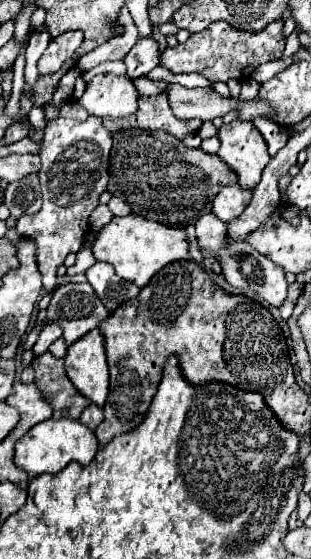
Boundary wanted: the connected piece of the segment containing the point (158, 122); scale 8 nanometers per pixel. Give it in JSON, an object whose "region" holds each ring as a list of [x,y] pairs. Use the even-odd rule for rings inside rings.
{"region":[[[166,93],[154,95],[154,97],[140,97],[138,99],[138,111],[126,119],[106,121],[106,127],[116,133],[122,127],[140,127],[140,129],[166,131],[174,137],[182,137],[186,133],[196,133],[200,129],[202,121],[177,119],[170,108]]]}

